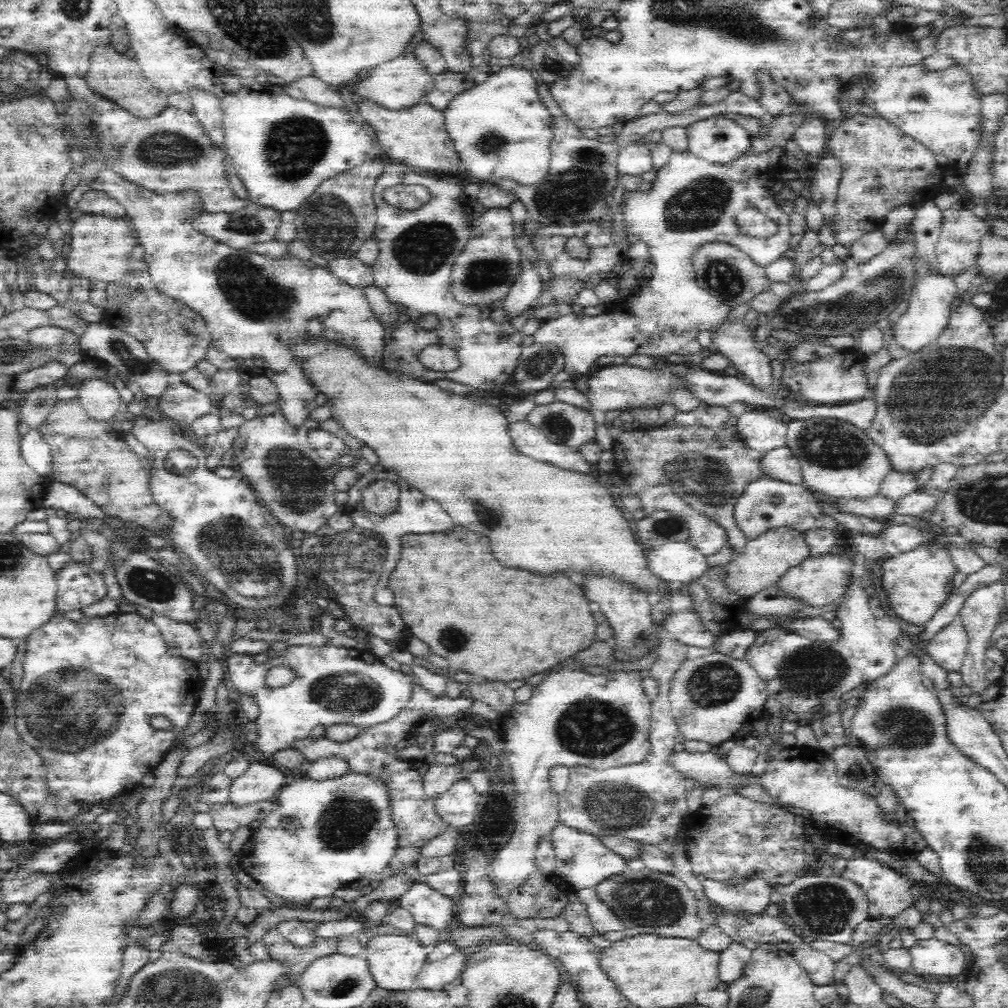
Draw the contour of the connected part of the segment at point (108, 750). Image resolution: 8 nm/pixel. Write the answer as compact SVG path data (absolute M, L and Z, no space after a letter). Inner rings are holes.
M136 612L136 614L112 614L106 618L82 618L78 622L66 620L62 614L56 614L50 622L42 624L40 628L36 628L30 636L28 636L28 650L26 650L26 662L24 662L24 678L22 684L18 688L16 696L16 706L22 710L18 712L18 716L24 718L16 718L16 730L18 734L26 740L26 744L34 746L40 756L44 758L46 764L46 796L54 802L76 802L76 804L94 804L96 810L100 808L110 808L110 798L118 798L124 796L128 790L140 788L142 778L146 774L152 774L158 764L162 762L162 758L166 756L166 752L172 748L174 742L174 732L184 728L188 724L188 718L196 706L196 698L202 686L202 678L198 674L198 664L192 660L184 660L184 658L176 658L170 654L170 648L166 646L166 640L160 632L160 628L156 626L156 622L150 620L150 616L146 612ZM152 716L164 716L174 724L174 730L154 730L150 726L150 718Z

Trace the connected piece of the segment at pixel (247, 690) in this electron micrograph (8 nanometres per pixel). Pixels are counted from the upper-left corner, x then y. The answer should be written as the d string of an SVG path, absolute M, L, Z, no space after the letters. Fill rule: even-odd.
M330 644L324 648L294 646L274 662L262 666L256 664L252 656L230 654L228 672L236 690L242 694L252 694L260 708L260 716L256 720L258 736L252 742L254 750L260 754L276 754L288 750L288 744L292 740L304 738L318 724L330 726L352 722L366 730L394 720L412 702L416 686L412 676L388 668L368 650L354 652ZM276 666L292 668L296 672L292 684L282 688L270 688L266 684L268 670Z

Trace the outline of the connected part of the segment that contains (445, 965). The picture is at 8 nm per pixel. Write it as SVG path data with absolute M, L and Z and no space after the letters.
M460 948L454 950L454 954L450 954L446 960L438 960L432 964L426 964L418 976L416 986L424 988L424 990L444 990L446 984L458 982L460 972L464 970L468 958L462 954Z

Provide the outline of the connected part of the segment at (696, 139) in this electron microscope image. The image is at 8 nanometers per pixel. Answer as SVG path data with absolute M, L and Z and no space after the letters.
M730 118L700 120L688 128L688 138L688 152L708 164L726 164L752 144L750 132Z

